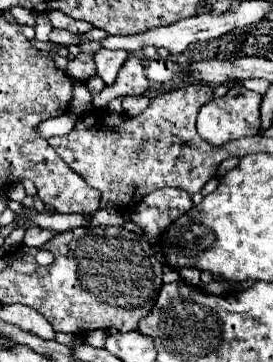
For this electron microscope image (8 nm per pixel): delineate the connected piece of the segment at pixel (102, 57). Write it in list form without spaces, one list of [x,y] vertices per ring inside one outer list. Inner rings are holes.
[[[100,49],[96,53],[96,71],[104,79],[106,85],[112,85],[116,81],[116,75],[126,61],[128,53],[126,51],[110,51],[110,49]]]

